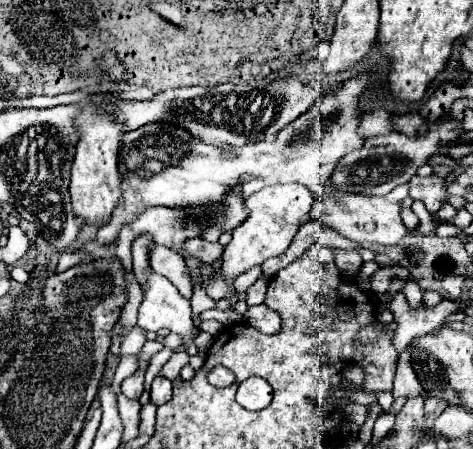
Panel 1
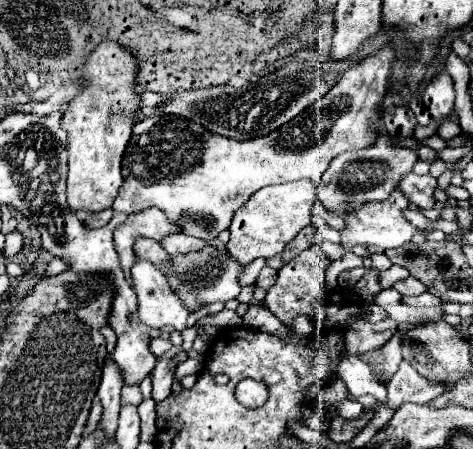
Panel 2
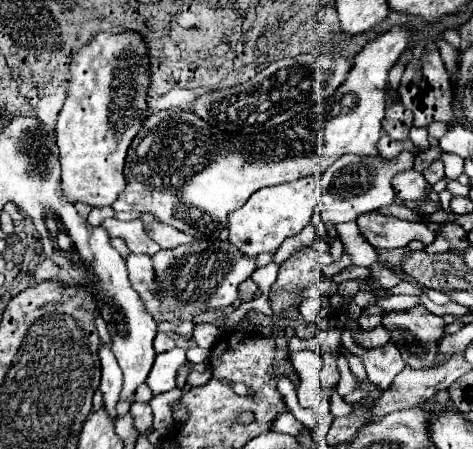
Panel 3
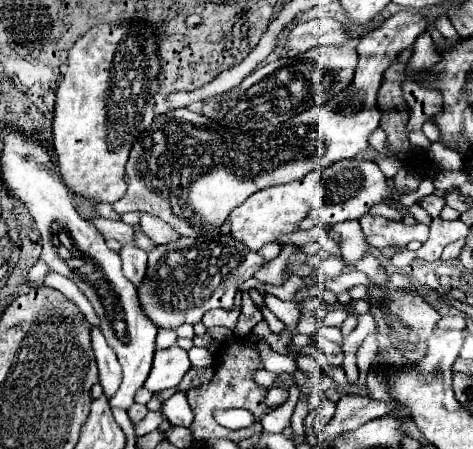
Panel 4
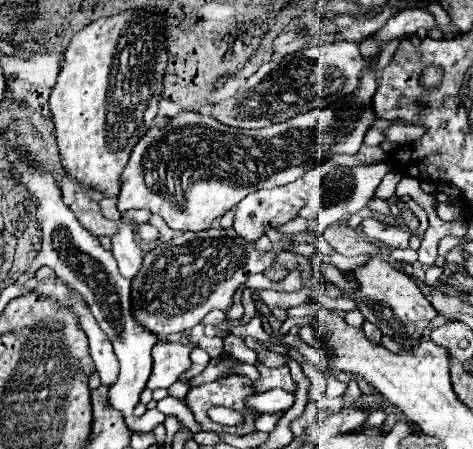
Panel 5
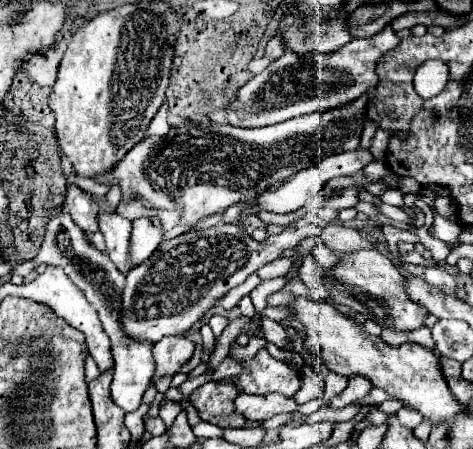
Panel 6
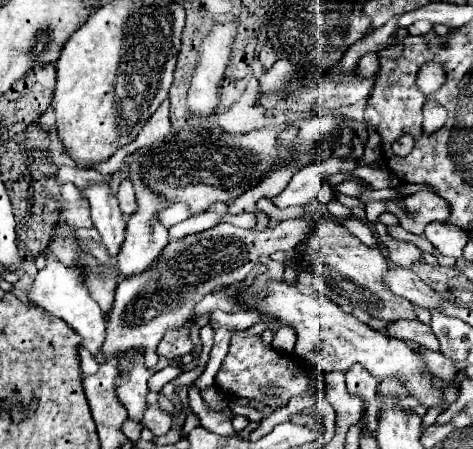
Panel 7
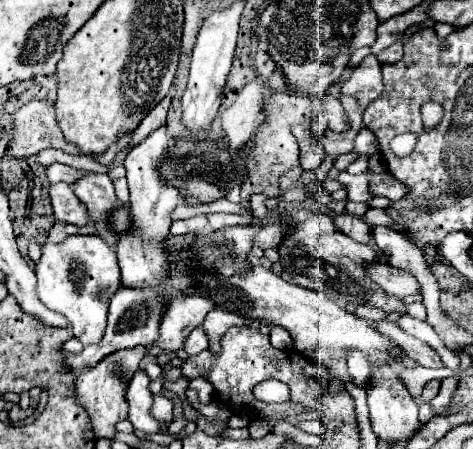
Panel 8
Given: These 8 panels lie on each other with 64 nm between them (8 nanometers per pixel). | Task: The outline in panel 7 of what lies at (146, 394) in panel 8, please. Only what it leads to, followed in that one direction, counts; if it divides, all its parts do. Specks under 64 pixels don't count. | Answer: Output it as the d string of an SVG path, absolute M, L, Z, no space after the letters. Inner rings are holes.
M128 350L118 354L120 362L120 374L116 378L116 396L120 404L126 408L128 416L132 420L142 420L144 410L146 410L146 394L148 394L148 378L160 369L168 365L174 365L174 362L166 358L159 357L158 365L150 370L144 364L144 350Z

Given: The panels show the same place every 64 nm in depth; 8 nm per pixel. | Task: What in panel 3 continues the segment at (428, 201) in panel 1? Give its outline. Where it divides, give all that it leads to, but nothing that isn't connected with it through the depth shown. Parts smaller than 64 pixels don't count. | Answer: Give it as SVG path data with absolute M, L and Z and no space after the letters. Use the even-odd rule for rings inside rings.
M406 170L394 176L392 180L396 196L404 200L424 200L426 194L430 194L432 184L416 170Z

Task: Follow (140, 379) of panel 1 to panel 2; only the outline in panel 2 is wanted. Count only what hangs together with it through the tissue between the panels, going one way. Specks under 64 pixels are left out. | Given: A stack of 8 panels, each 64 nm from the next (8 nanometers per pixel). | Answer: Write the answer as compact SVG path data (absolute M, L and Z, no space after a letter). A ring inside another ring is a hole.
M124 384L122 388L122 402L124 404L140 404L142 402L142 392L138 384Z

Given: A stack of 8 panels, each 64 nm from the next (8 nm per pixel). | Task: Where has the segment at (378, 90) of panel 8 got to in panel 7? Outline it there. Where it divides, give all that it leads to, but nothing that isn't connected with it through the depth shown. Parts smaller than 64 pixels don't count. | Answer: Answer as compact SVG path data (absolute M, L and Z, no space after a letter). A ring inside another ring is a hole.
M366 54L360 60L360 78L374 78L376 80L376 70L378 70L378 56L376 54Z

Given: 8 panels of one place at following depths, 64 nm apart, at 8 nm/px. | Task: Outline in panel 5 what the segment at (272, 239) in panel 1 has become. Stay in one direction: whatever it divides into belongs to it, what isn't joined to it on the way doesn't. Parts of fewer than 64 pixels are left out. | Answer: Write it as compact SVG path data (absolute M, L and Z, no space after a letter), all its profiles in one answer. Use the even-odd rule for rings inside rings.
M362 146L356 154L342 154L342 156L334 156L330 158L328 162L320 164L318 168L312 168L308 170L302 178L298 178L296 182L292 184L286 184L286 186L278 186L278 188L272 188L272 190L258 190L258 192L252 192L248 194L236 208L234 208L234 230L238 236L242 236L244 240L248 242L256 242L260 236L266 234L266 230L270 228L278 228L290 220L294 220L298 216L298 212L308 204L308 200L312 198L314 192L320 190L320 180L326 172L334 170L336 166L340 164L348 164L348 166L356 166L356 164L372 164L372 162L384 162L386 160L386 152L376 146L376 148L370 148L370 146Z

